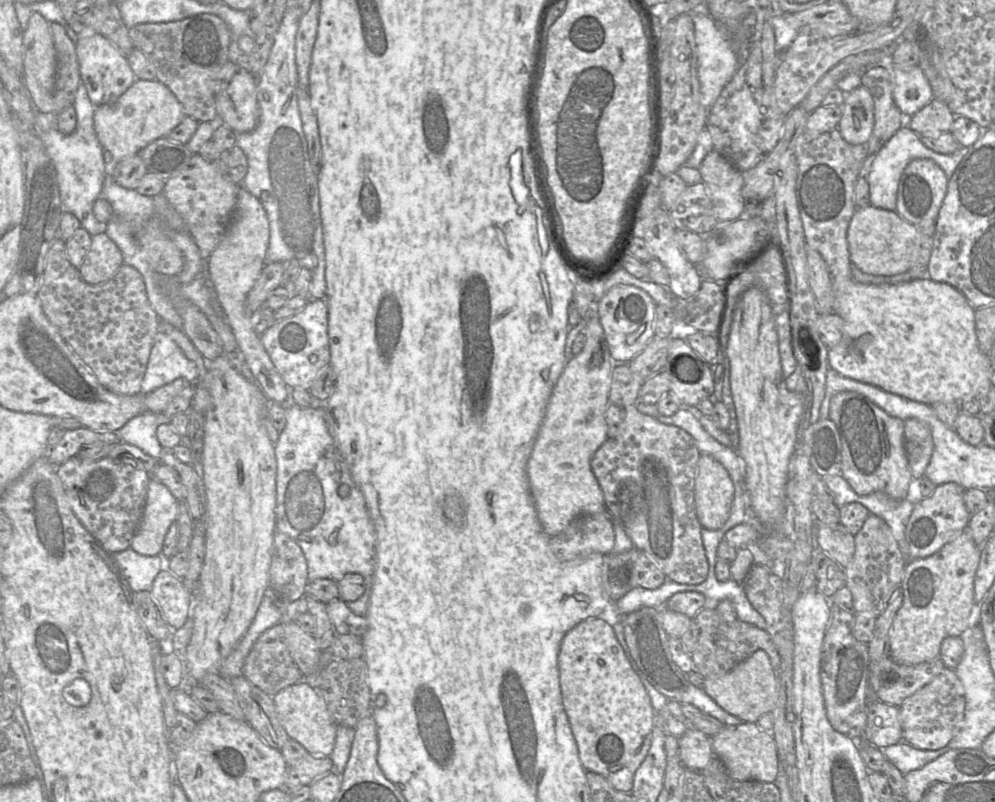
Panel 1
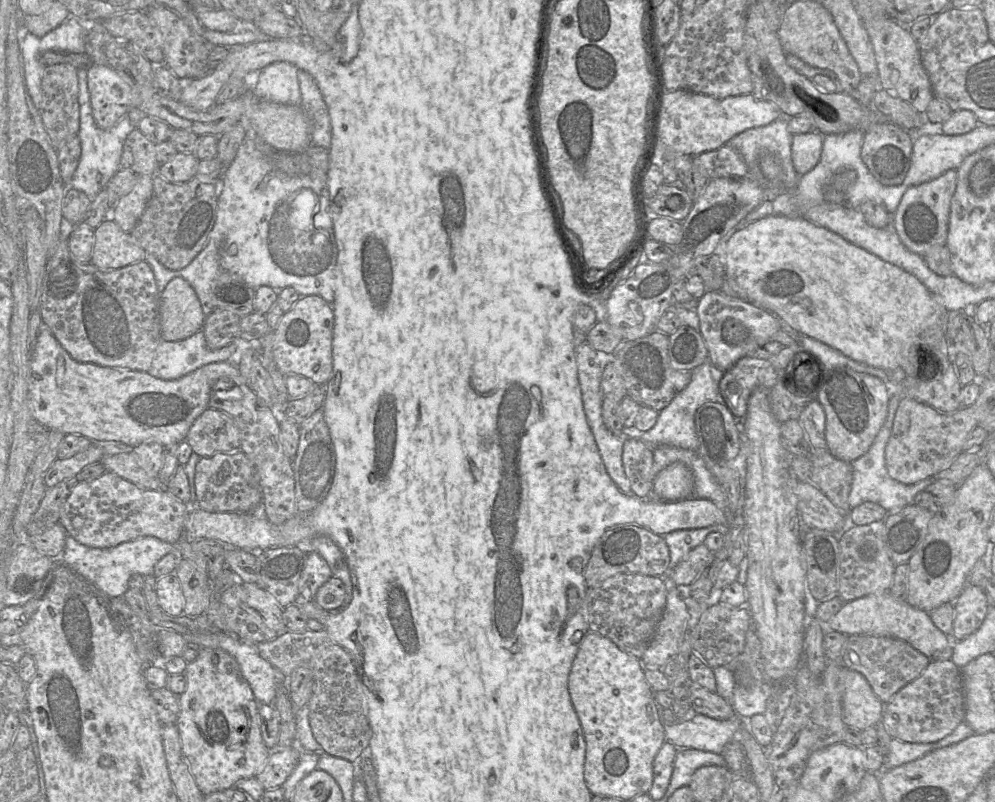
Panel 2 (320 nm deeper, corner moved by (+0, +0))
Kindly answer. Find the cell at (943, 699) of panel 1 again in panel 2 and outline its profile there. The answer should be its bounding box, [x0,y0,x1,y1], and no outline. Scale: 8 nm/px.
[883,659,965,743]

